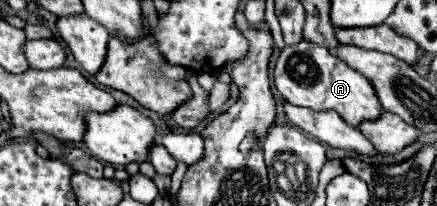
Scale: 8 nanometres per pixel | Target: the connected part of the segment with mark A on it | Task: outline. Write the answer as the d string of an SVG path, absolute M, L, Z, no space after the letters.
M302 40L296 46L288 46L280 52L274 68L274 84L286 102L294 106L304 106L316 112L334 110L350 126L358 126L364 120L376 120L384 112L376 90L366 76L352 70L340 58L332 56L326 48Z

